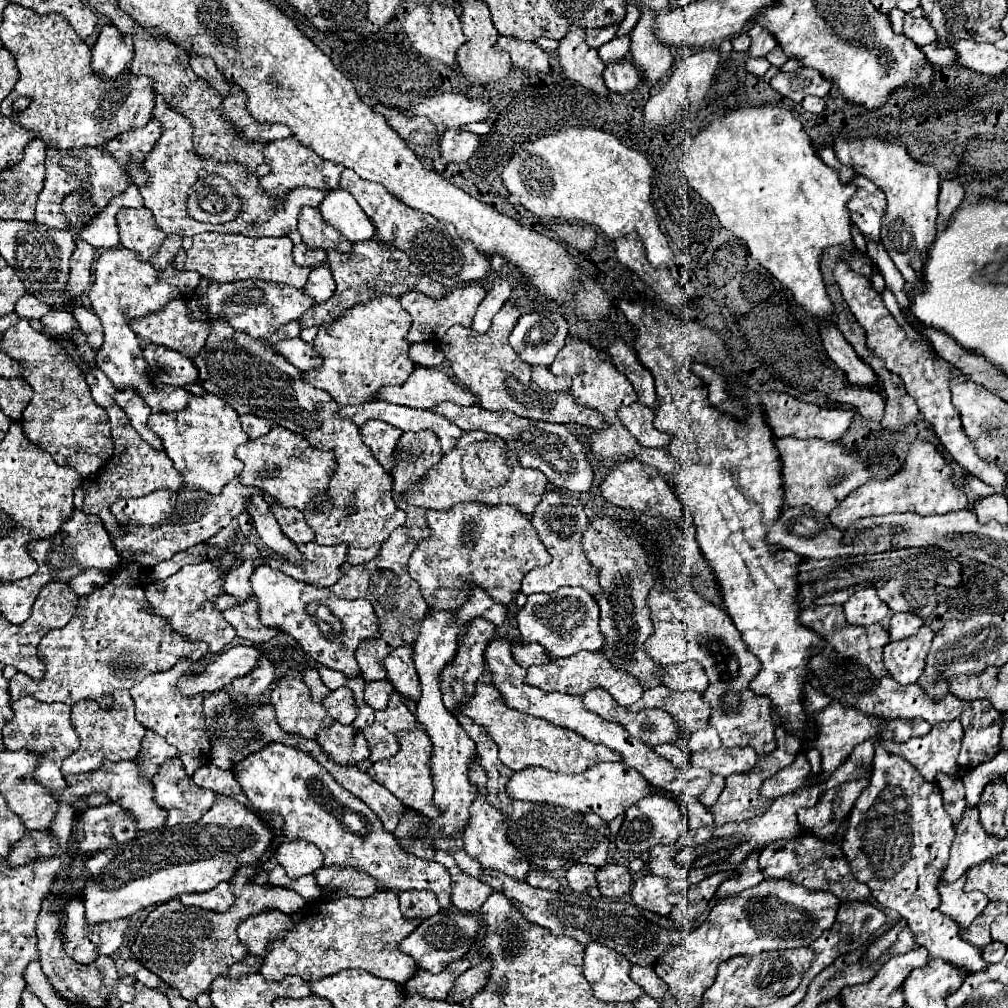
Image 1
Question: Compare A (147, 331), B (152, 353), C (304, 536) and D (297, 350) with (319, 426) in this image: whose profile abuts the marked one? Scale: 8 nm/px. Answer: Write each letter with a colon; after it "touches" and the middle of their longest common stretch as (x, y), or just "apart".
A: touches (204, 341)
B: touches (197, 370)
C: touches (308, 523)
D: touches (285, 357)

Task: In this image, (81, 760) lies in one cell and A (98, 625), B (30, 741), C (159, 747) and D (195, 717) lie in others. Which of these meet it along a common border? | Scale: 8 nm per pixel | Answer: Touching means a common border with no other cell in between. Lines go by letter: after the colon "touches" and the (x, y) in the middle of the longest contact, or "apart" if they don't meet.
A: touches (98, 703)
B: touches (78, 738)
C: touches (139, 746)
D: touches (135, 712)

